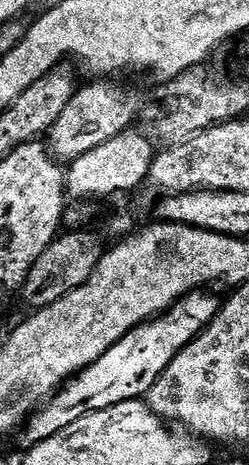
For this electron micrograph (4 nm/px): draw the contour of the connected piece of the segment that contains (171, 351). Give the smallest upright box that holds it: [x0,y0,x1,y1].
[23,289,222,447]

